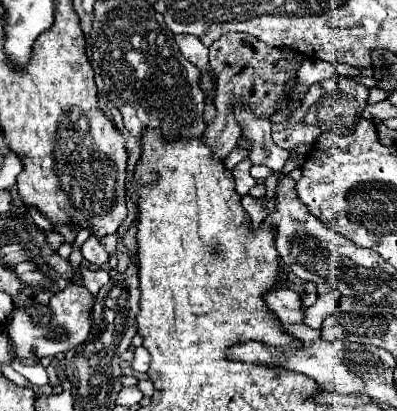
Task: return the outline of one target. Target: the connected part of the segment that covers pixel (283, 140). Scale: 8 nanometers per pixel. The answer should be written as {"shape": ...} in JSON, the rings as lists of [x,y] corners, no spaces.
{"shape":[[[305,121],[289,127],[289,129],[283,129],[283,131],[277,131],[273,133],[273,141],[279,145],[279,147],[285,147],[285,149],[293,149],[301,143],[315,143],[315,139],[321,135],[321,129],[315,127],[315,125],[307,125]]]}

